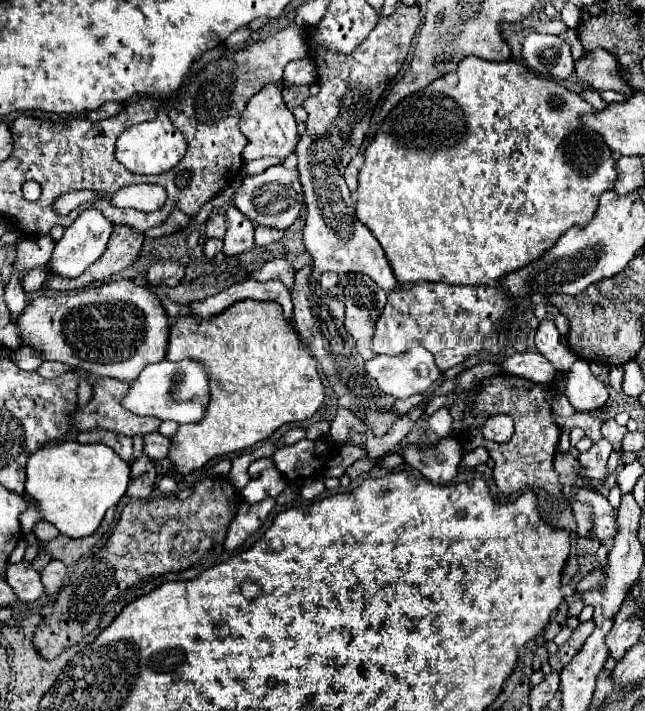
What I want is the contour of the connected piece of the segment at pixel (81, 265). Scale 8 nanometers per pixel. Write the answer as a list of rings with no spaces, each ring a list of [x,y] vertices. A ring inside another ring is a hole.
[[[88,209],[88,211],[80,213],[78,219],[66,229],[62,239],[56,243],[56,249],[48,261],[48,267],[52,269],[52,273],[56,273],[60,277],[68,277],[68,279],[82,275],[84,269],[90,267],[96,259],[100,259],[100,255],[106,251],[112,229],[114,227],[106,221],[106,217],[98,209]]]

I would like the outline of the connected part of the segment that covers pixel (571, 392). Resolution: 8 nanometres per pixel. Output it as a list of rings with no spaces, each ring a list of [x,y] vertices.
[[[578,359],[570,367],[566,379],[568,381],[566,381],[564,395],[568,397],[568,401],[572,403],[572,407],[576,411],[590,413],[590,411],[606,405],[608,387],[598,377],[594,377],[594,373],[590,371],[590,367],[584,359]]]

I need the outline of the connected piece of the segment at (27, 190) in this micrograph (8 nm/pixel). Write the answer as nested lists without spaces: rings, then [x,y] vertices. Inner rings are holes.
[[[35,181],[26,182],[22,187],[22,191],[25,199],[31,202],[36,201],[42,192],[40,185]]]

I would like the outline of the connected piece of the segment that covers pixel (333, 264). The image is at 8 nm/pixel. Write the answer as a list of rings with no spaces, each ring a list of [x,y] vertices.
[[[398,3],[396,13],[392,17],[381,16],[374,31],[366,37],[364,45],[354,49],[352,55],[340,55],[326,49],[312,51],[320,75],[320,93],[316,95],[316,99],[304,101],[308,119],[306,133],[300,137],[300,147],[296,149],[296,157],[300,183],[308,207],[304,245],[314,259],[314,281],[318,281],[318,275],[322,271],[358,271],[372,277],[378,287],[390,291],[390,283],[394,279],[392,269],[378,241],[372,237],[366,225],[362,225],[354,217],[356,213],[352,205],[352,195],[344,181],[344,169],[360,151],[378,99],[382,97],[390,79],[402,67],[418,25],[420,9]]]

